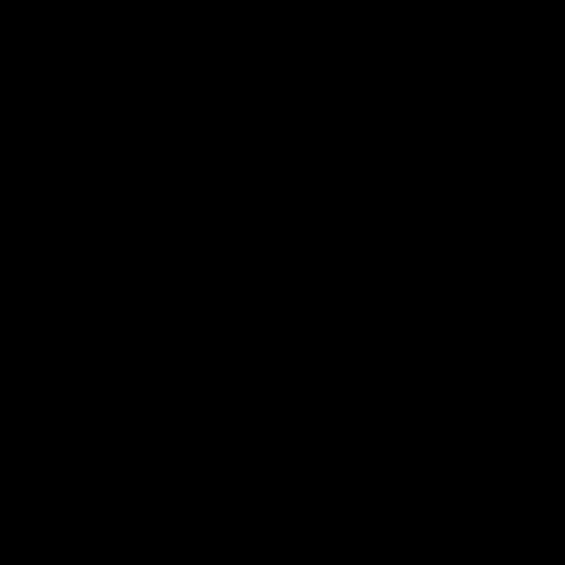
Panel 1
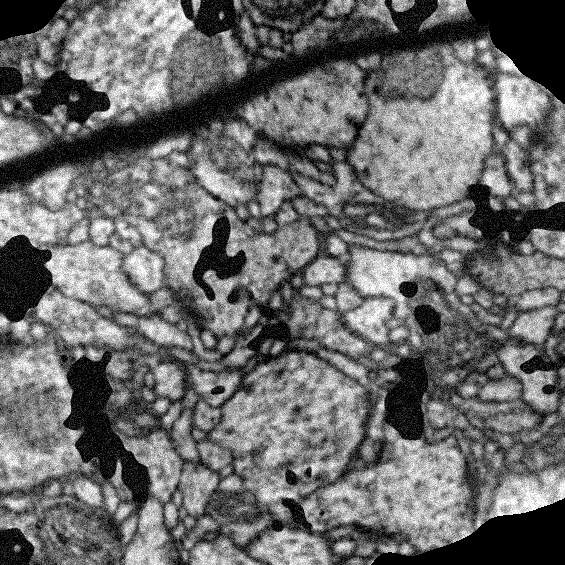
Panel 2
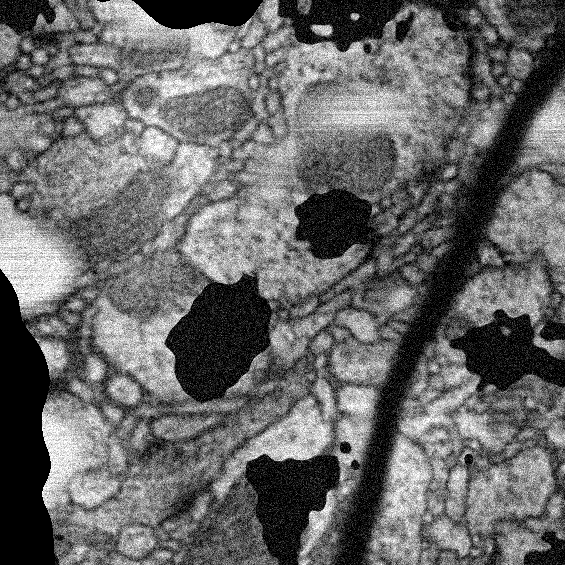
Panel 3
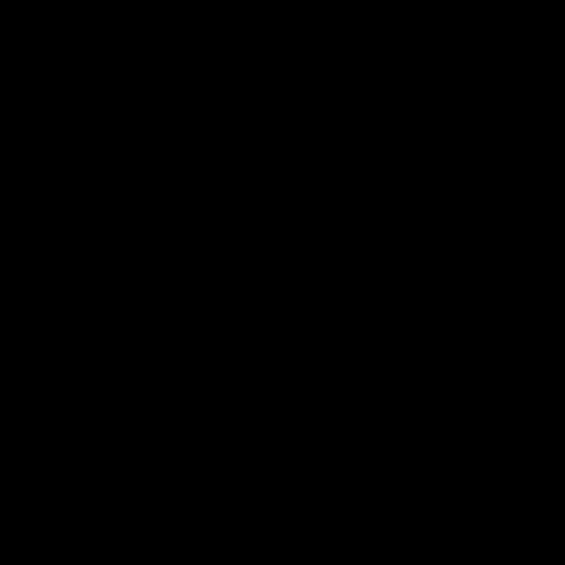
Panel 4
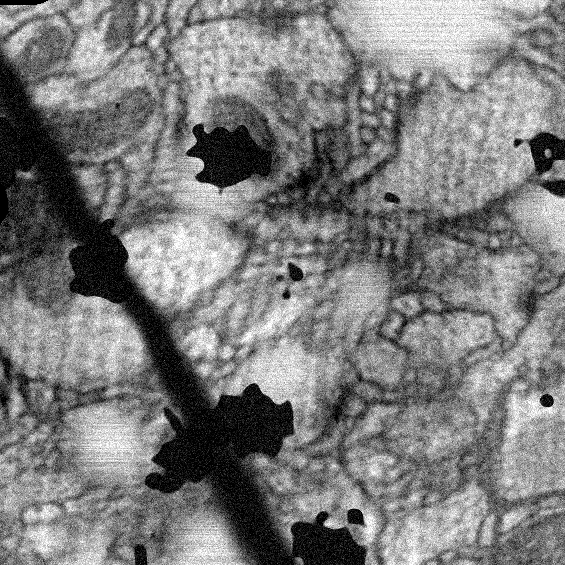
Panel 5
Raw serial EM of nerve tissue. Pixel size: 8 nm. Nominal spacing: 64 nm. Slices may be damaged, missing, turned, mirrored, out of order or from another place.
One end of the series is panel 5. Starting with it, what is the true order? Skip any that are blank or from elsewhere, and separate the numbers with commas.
5, 2, 3

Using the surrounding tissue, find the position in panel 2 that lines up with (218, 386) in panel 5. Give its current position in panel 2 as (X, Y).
(273, 241)

